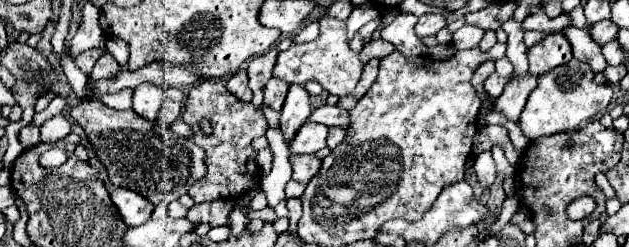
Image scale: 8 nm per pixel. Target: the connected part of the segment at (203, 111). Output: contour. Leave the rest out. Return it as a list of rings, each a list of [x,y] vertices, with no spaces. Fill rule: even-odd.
[[[203,80],[201,84],[193,86],[183,112],[183,122],[187,122],[195,136],[193,142],[199,144],[207,158],[207,174],[203,180],[197,180],[189,188],[189,196],[201,204],[207,200],[221,200],[221,198],[239,198],[239,194],[245,194],[249,186],[259,178],[259,168],[253,164],[257,152],[251,148],[251,140],[257,136],[263,136],[267,132],[267,120],[263,112],[255,110],[251,102],[241,102],[231,92],[227,92],[225,82],[221,80]],[[201,120],[211,122],[211,134],[205,136],[201,130]]]

